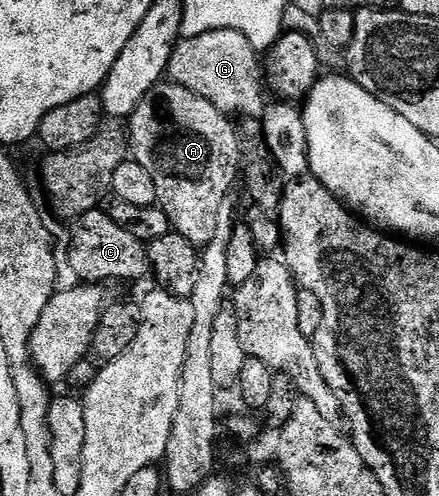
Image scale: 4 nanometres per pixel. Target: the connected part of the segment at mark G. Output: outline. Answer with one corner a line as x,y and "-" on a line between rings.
213,30
202,35
181,38
172,51
168,62
167,74
169,78
211,102
218,110
227,115
242,113
247,118
261,118
266,108
266,84
263,66
259,54
254,50
245,34
238,30

